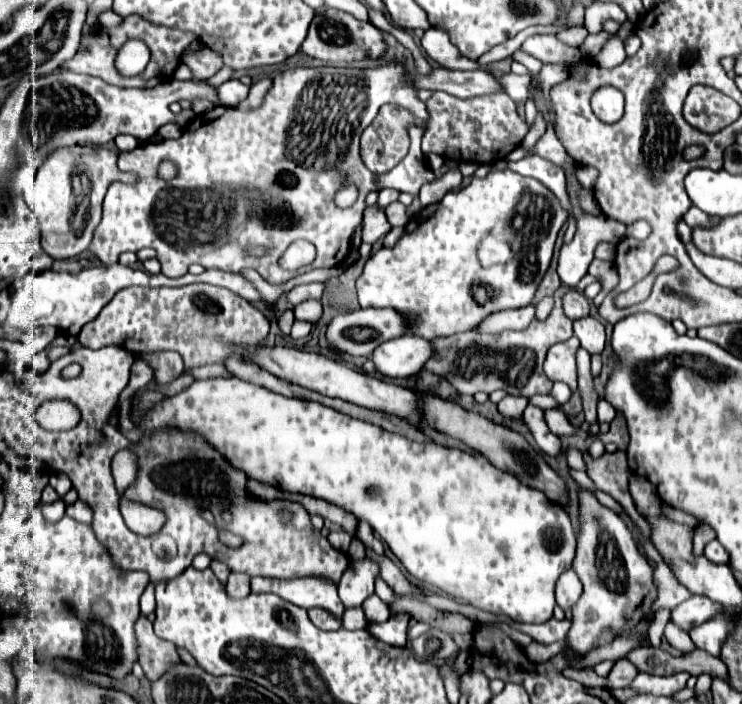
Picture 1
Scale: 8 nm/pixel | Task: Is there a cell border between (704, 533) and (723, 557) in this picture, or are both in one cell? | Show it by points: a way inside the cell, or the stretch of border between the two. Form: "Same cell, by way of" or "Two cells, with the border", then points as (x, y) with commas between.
Two cells, with the border (702, 554), (704, 548), (706, 547), (706, 544), (708, 544), (708, 542), (711, 542), (712, 540), (717, 539)

